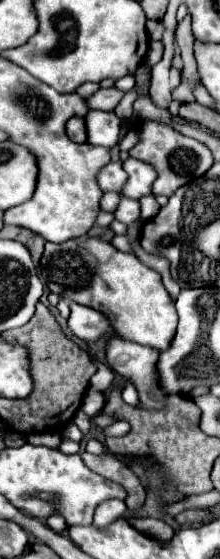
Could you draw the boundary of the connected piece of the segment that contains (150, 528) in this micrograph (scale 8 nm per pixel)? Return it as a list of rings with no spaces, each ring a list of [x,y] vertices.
[[[129,516],[127,520],[131,526],[135,526],[145,536],[153,536],[155,540],[161,540],[161,542],[171,540],[175,534],[169,524],[165,524],[163,520],[157,520],[157,518],[133,518],[133,516]]]

